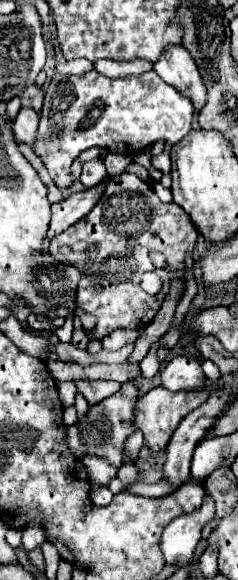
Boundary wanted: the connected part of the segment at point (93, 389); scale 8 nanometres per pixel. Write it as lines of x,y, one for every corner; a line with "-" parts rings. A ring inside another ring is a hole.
77,381
75,382
77,390
81,395
85,395
87,403
99,403
103,399
117,392
121,384
116,381

